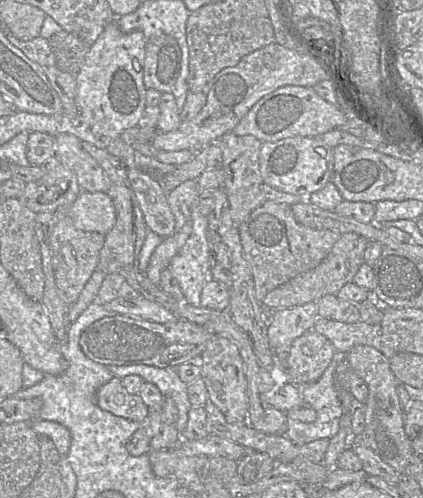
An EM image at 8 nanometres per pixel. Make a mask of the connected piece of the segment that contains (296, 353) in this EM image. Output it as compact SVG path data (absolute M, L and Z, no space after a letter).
M310 329L292 342L286 357L286 377L281 377L281 381L295 385L317 381L335 353L328 338Z

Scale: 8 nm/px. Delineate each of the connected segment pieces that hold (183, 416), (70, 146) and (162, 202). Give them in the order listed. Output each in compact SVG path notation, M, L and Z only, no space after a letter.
M106 365L106 367L120 379L128 375L138 375L144 381L150 382L157 386L163 396L169 396L177 410L178 420L176 427L180 434L185 428L188 412L192 407L188 398L188 389L178 373L177 367L167 366L159 368L152 365Z
M70 133L56 135L55 156L76 175L82 191L108 194L109 180L104 170L82 148L81 142Z
M139 168L126 169L126 172L147 228L162 238L174 234L175 217L161 183L153 175Z

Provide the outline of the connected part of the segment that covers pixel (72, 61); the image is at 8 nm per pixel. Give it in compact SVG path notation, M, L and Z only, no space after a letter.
M63 29L51 35L48 41L57 67L63 72L77 75L90 45Z

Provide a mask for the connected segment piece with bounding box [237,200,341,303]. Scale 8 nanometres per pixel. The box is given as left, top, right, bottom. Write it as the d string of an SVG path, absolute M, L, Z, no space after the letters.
M269 200L251 212L237 229L244 256L251 268L255 297L259 303L278 286L317 267L341 236L331 230L316 230L301 225L296 221L291 205Z

